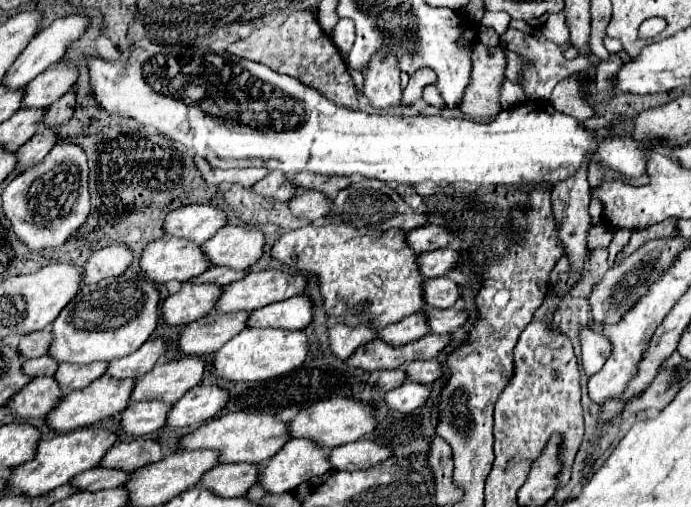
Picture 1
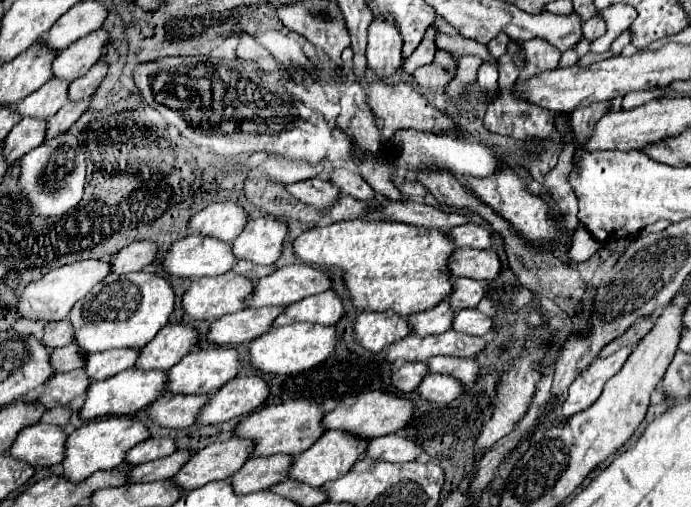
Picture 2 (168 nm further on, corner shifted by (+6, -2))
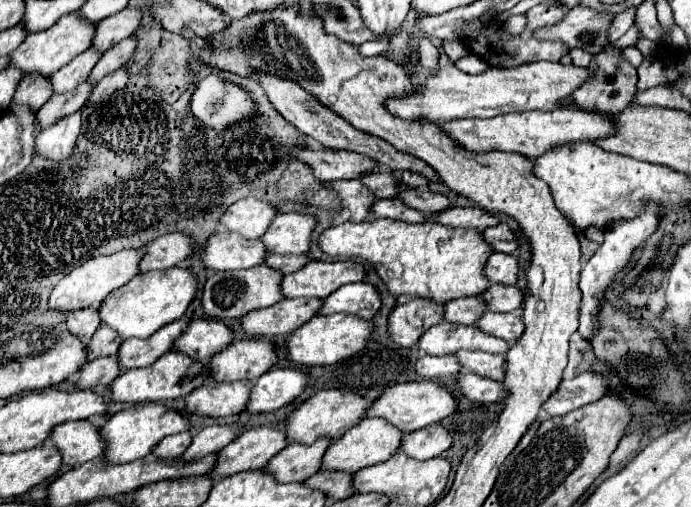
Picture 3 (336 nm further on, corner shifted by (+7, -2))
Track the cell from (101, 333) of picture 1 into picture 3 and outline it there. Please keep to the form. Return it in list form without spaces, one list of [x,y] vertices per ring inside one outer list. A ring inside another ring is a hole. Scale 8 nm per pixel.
[[[185,268],[153,270],[153,272],[139,274],[125,286],[105,296],[105,300],[99,306],[101,324],[115,330],[121,340],[127,340],[131,336],[147,338],[155,334],[159,328],[163,328],[165,324],[175,322],[185,314],[189,302],[195,296],[195,288],[197,288],[195,276]]]

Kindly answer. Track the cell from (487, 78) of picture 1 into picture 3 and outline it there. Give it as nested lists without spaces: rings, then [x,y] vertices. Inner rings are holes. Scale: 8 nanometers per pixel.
[[[447,40],[447,42],[443,42],[443,50],[445,50],[445,54],[453,60],[453,62],[457,62],[457,60],[461,60],[463,56],[469,56],[471,52],[467,50],[467,46],[463,44],[463,42],[459,42],[459,40]]]

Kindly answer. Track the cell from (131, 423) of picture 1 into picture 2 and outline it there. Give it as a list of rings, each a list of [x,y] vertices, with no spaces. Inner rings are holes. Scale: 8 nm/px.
[[[166,392],[150,406],[150,418],[168,428],[188,428],[196,422],[198,412],[202,410],[202,404],[210,400],[210,394],[202,396],[190,396],[190,394],[172,394]]]

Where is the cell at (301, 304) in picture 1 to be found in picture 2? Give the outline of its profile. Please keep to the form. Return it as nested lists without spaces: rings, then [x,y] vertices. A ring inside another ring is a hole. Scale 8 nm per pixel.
[[[326,290],[316,296],[308,296],[296,304],[290,304],[284,314],[274,320],[274,326],[286,326],[290,322],[314,322],[314,324],[338,324],[346,314],[342,298],[334,290]]]

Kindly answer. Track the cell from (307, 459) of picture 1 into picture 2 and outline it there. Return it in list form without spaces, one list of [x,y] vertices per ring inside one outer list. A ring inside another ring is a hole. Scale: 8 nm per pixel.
[[[326,432],[312,448],[294,456],[290,478],[310,486],[322,486],[324,482],[338,480],[338,476],[344,476],[346,472],[350,472],[354,462],[362,458],[362,454],[366,452],[366,446],[368,446],[368,440],[358,440],[358,436],[346,436],[346,432]]]

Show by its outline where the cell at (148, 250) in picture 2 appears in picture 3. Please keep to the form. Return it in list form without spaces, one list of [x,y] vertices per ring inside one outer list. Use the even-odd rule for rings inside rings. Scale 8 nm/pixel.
[[[171,232],[155,238],[143,248],[143,256],[139,262],[139,272],[149,270],[165,270],[175,266],[177,262],[191,256],[191,240],[185,234]]]

